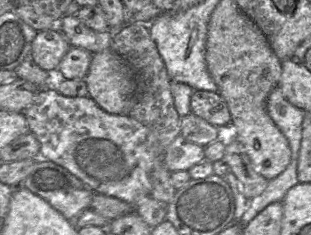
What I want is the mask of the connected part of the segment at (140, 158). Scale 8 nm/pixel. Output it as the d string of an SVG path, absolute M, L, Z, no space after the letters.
M50 86L47 88L42 88L35 96L32 104L24 111L26 117L29 132L33 133L39 142L40 150L39 157L42 159L48 159L49 161L65 168L79 180L81 180L93 193L103 194L106 196L111 196L123 200L134 208L140 200L144 197L151 195L151 182L150 174L154 168L155 161L161 159L161 146L159 145L155 134L151 129L144 126L137 120L127 116L127 115L113 115L105 112L101 109L96 102L89 96L86 97L68 97L64 96L54 87Z

